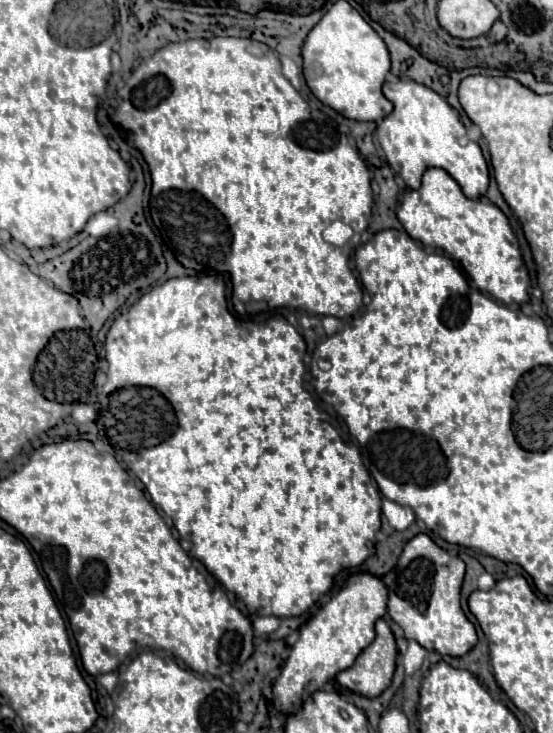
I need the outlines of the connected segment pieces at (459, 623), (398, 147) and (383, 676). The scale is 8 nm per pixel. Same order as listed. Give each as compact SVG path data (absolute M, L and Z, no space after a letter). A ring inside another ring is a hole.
M418 534L404 546L404 550L398 558L396 584L390 586L390 590L388 590L388 614L404 630L408 640L416 640L426 650L436 650L442 656L444 654L464 656L468 650L472 650L476 646L476 642L478 642L476 628L466 618L466 614L462 612L462 606L460 606L460 590L462 590L464 572L466 572L464 562L458 556L452 556L446 550L442 550L438 544L434 544L428 534Z
M412 80L386 82L382 90L394 104L394 110L378 122L376 134L388 164L404 178L406 186L418 190L424 170L436 166L446 170L462 186L468 198L484 196L490 182L488 164L482 156L482 148L466 136L466 128L454 108L440 94Z
M380 618L376 622L376 638L370 646L366 646L360 656L356 658L354 666L350 666L348 670L342 670L336 680L356 692L362 694L366 698L376 698L378 694L382 694L394 674L396 668L396 642L394 642L394 634L388 628L388 624Z

